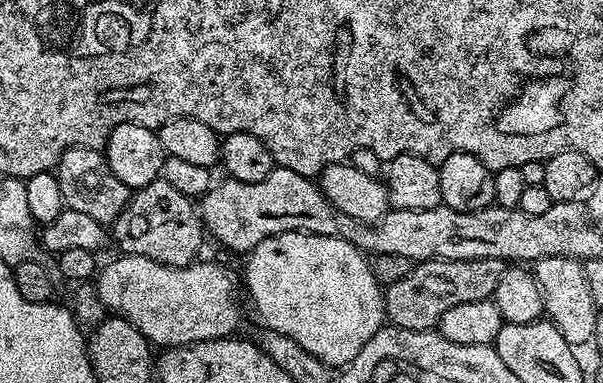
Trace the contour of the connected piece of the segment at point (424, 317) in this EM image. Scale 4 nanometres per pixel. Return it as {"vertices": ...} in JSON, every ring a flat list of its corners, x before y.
{"vertices":[[426,259,418,262,413,271,407,273,402,280,384,288,385,314,388,322,403,329,427,331,436,328,440,324,441,315,447,313,447,309,490,298,493,290,497,288,497,283,504,277,506,266,506,260,503,259]]}

